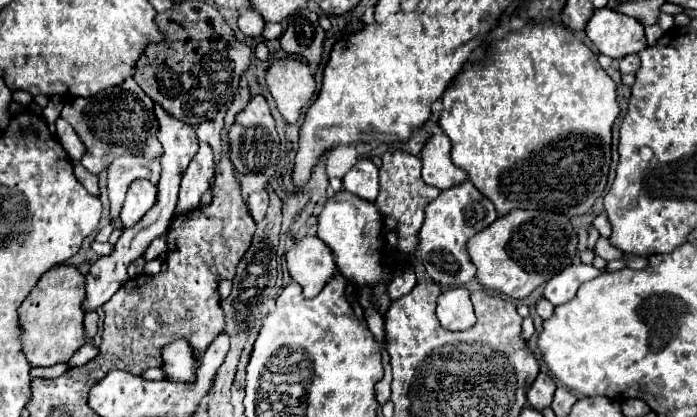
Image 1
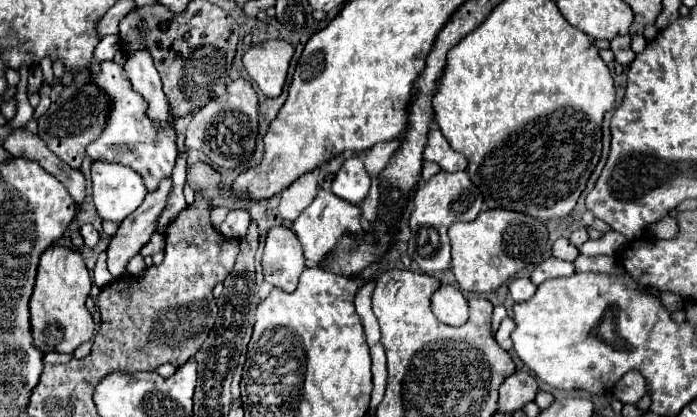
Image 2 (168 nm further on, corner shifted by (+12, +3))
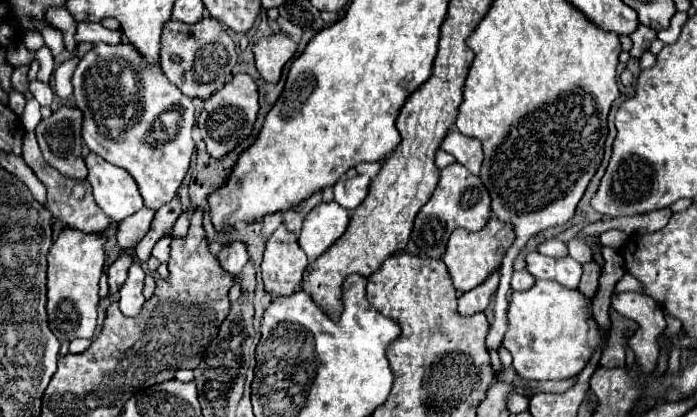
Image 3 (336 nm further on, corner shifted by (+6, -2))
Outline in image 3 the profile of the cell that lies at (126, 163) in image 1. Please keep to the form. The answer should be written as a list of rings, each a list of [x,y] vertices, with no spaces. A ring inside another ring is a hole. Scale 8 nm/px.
[[[98,42],[84,58],[80,58],[72,76],[72,86],[76,106],[86,116],[86,146],[106,162],[132,174],[140,186],[144,206],[158,210],[162,204],[170,202],[192,160],[192,100],[174,88],[162,70],[150,70],[150,66],[134,54],[134,46],[130,44],[108,46]],[[124,72],[132,76],[132,90],[124,90],[120,82]]]

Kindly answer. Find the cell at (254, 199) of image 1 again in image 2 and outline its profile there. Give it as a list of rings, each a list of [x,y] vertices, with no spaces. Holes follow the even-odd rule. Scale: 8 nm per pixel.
[[[236,209],[236,211],[230,211],[226,221],[220,225],[220,233],[226,237],[226,239],[236,239],[236,241],[242,241],[246,231],[248,231],[248,225],[250,225],[250,215],[248,211],[244,209]]]

